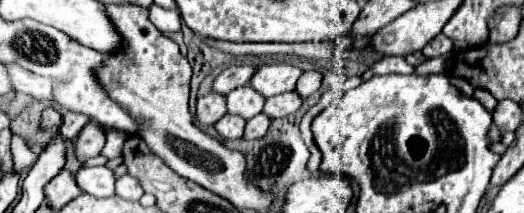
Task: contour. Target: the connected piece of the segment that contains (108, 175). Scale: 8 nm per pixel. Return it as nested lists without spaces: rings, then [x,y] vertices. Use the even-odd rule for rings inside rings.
[[[83,167],[77,173],[77,185],[93,197],[115,195],[115,175],[107,167]]]

